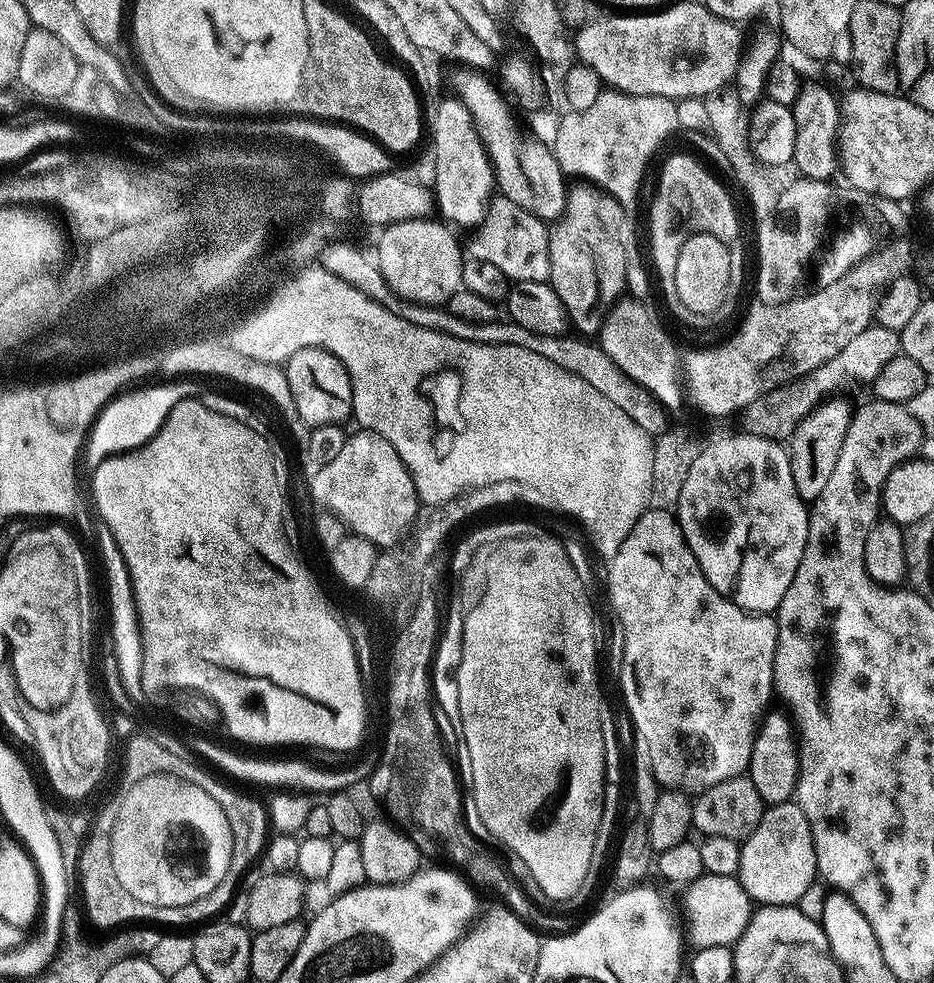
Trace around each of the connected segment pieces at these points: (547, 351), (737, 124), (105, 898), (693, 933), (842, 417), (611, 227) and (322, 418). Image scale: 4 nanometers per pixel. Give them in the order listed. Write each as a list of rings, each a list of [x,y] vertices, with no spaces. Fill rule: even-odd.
[[[388,284],[380,285],[380,288],[372,288],[372,292],[369,292],[367,296],[371,300],[376,300],[383,308],[395,311],[396,315],[402,316],[404,320],[423,328],[450,333],[454,337],[478,342],[479,344],[521,346],[524,350],[533,351],[534,354],[549,359],[550,362],[561,367],[562,370],[568,370],[570,373],[578,375],[578,378],[582,378],[584,382],[589,382],[594,390],[605,395],[610,402],[613,402],[614,406],[624,410],[636,425],[641,426],[642,430],[646,430],[648,435],[657,436],[667,432],[670,428],[670,422],[668,422],[669,413],[661,401],[656,399],[640,383],[630,379],[624,371],[619,370],[614,360],[605,351],[602,351],[598,344],[589,339],[570,334],[561,337],[535,334],[533,331],[526,330],[524,326],[519,326],[518,323],[509,320],[495,320],[482,324],[462,322],[461,319],[454,318],[453,315],[438,306],[413,304],[411,302],[402,303],[400,298],[389,290]]]
[[[696,94],[695,100],[703,102],[703,109],[710,114],[711,135],[715,135],[719,141],[719,148],[724,154],[737,184],[746,192],[748,200],[754,212],[754,226],[763,227],[763,223],[771,219],[780,199],[779,189],[772,188],[772,176],[775,176],[776,170],[768,164],[764,164],[756,159],[751,148],[748,145],[748,117],[746,106],[740,101],[733,101],[732,109],[723,110],[720,107],[717,94]]]
[[[84,846],[80,849],[78,892],[84,895],[82,908],[86,913],[87,923],[91,927],[93,924],[96,928],[116,930],[129,922],[151,922],[156,926],[163,926],[162,924],[196,924],[195,926],[200,926],[205,923],[206,918],[215,917],[212,916],[215,912],[223,913],[227,909],[238,887],[238,884],[232,880],[232,876],[238,876],[236,875],[238,872],[243,877],[250,868],[244,863],[244,860],[236,860],[236,864],[231,864],[231,866],[232,872],[226,870],[226,878],[222,878],[222,882],[218,882],[218,886],[214,886],[214,890],[210,890],[210,894],[206,894],[206,898],[202,898],[194,906],[187,908],[162,906],[159,908],[150,906],[146,902],[138,902],[138,898],[134,898],[128,893],[126,886],[122,886],[122,882],[118,882],[118,874],[114,872],[114,862],[108,864],[108,854],[103,851],[91,852],[88,846]]]
[[[703,875],[698,878],[698,882],[694,882],[688,888],[683,889],[682,896],[684,896],[684,924],[688,927],[688,934],[686,930],[686,940],[692,943],[691,947],[693,949],[705,948],[706,946],[732,946],[735,945],[736,940],[742,934],[742,930],[746,928],[750,918],[752,917],[752,913],[754,911],[754,902],[751,898],[746,894],[746,890],[740,884],[739,879],[736,876],[710,876]]]
[[[828,398],[817,405],[806,418],[802,418],[802,422],[798,426],[798,430],[794,430],[791,440],[787,441],[788,461],[790,462],[790,474],[794,474],[794,490],[798,490],[798,494],[805,502],[811,502],[818,498],[818,494],[822,494],[826,481],[830,479],[830,473],[834,471],[834,466],[838,463],[838,453],[842,450],[842,438],[846,438],[846,430],[850,430],[850,422],[852,421],[853,405],[848,405],[844,400],[832,400],[836,398]]]
[[[576,182],[567,189],[564,211],[551,225],[550,283],[562,298],[571,327],[592,338],[599,333],[608,310],[621,299],[627,282],[628,243],[632,240],[629,209],[623,208],[613,196],[589,182]]]
[[[303,348],[287,360],[284,372],[301,422],[309,429],[327,424],[343,425],[344,420],[352,420],[350,374],[334,354],[325,348]]]

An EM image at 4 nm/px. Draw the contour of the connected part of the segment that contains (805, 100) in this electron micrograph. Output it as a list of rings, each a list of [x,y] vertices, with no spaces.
[[[801,83],[798,90],[798,98],[791,104],[794,114],[794,154],[792,164],[797,168],[799,175],[805,180],[827,180],[833,179],[832,175],[838,172],[838,137],[840,135],[840,105],[838,96],[827,83],[820,84]]]

